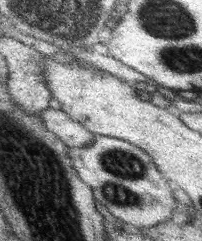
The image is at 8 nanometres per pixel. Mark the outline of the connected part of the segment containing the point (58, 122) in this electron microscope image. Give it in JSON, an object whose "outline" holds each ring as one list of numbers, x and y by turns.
{"outline":[[49,109,43,116,47,121,47,127,58,136,61,136,62,140,69,147,82,148,90,146,97,137,97,134,89,131,81,122,73,119,66,111]]}

